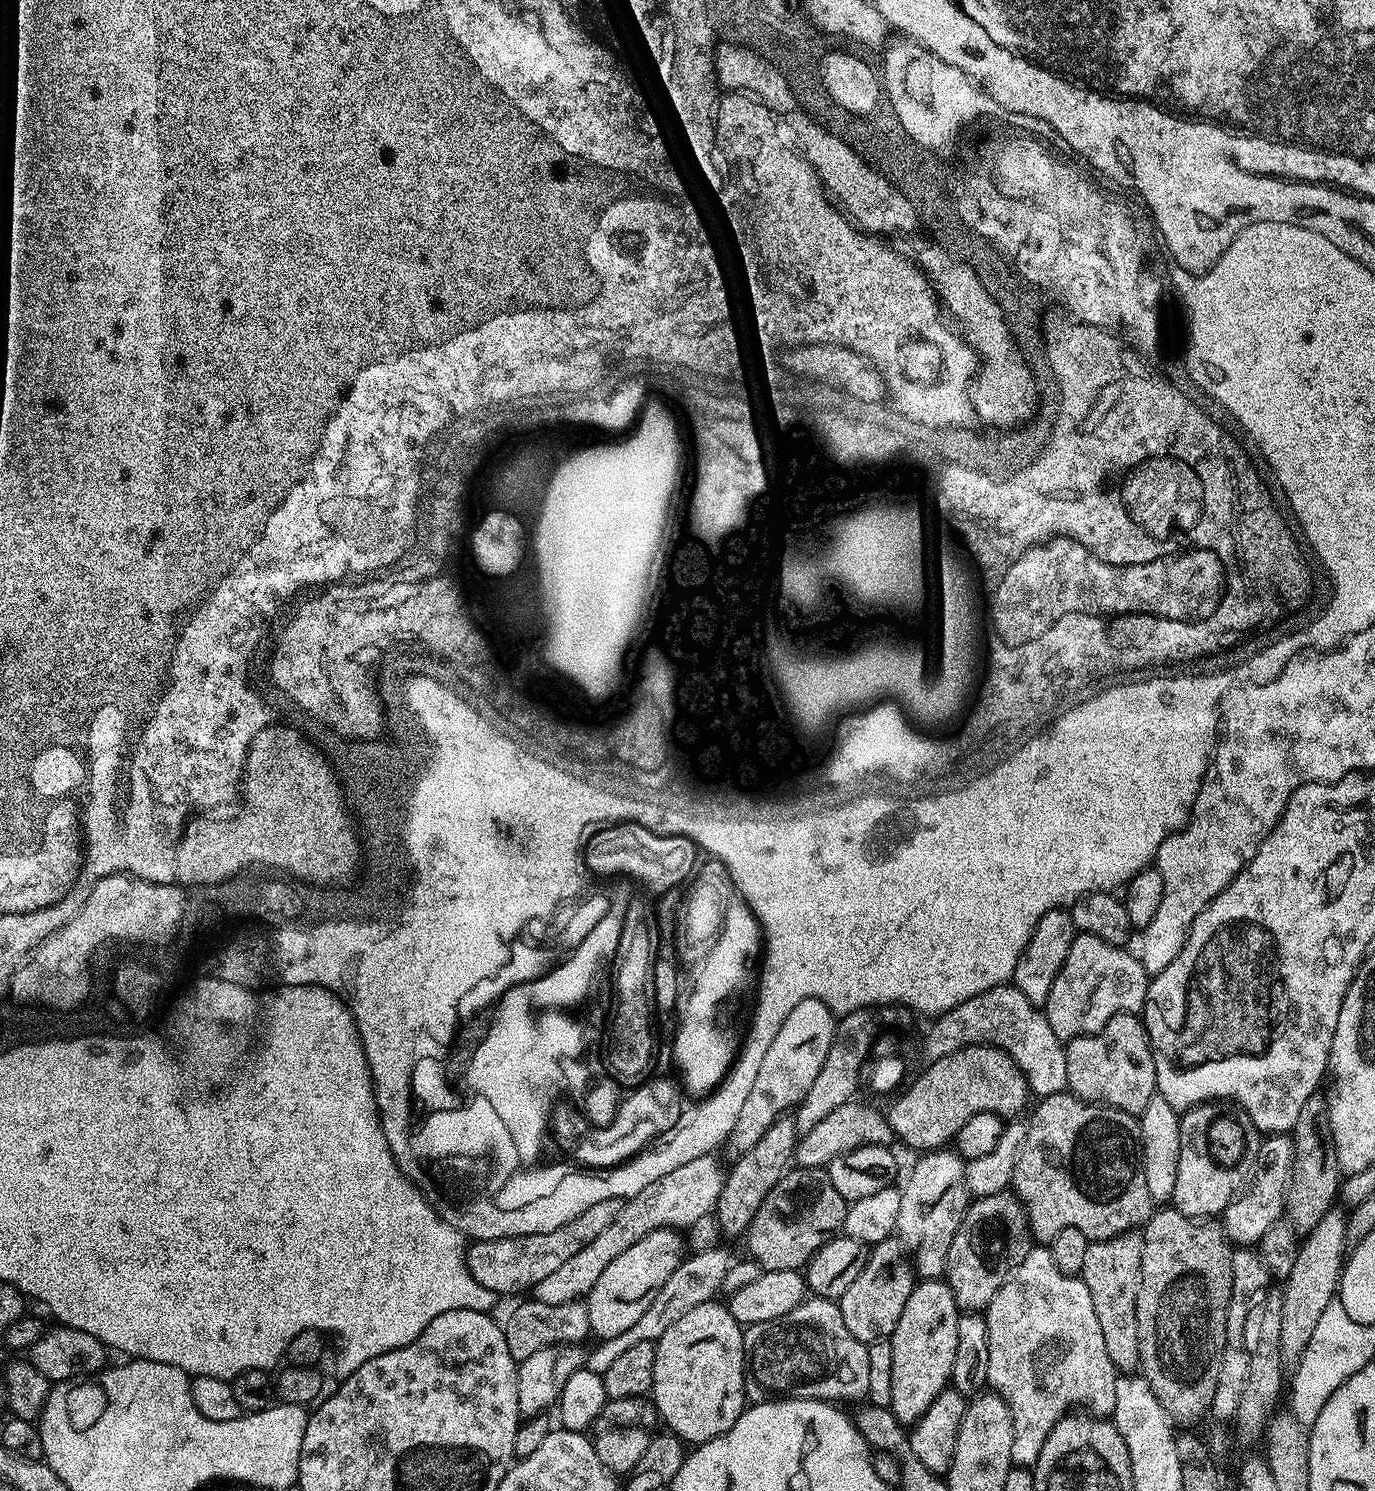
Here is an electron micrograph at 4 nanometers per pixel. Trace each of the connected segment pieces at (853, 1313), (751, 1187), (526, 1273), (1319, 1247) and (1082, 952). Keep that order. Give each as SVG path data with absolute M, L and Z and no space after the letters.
M889 1238L871 1245L862 1274L858 1274L858 1278L854 1278L850 1286L846 1286L838 1301L842 1310L842 1322L846 1322L846 1330L850 1330L854 1338L867 1345L891 1337L894 1326L898 1326L898 1318L902 1318L906 1298L910 1298L918 1283L909 1253L905 1245L900 1245L899 1242L901 1243L899 1239Z
M781 1118L766 1130L766 1134L750 1150L739 1153L736 1165L727 1169L724 1185L718 1194L718 1202L714 1209L714 1217L720 1223L720 1228L728 1236L743 1237L748 1231L754 1214L762 1206L762 1198L770 1194L772 1187L789 1171L794 1160L798 1143L796 1121L792 1118Z
M596 1208L582 1210L574 1222L566 1222L566 1226L558 1226L558 1230L546 1234L522 1234L493 1240L473 1239L473 1244L471 1241L467 1245L468 1269L478 1282L482 1282L482 1286L501 1297L511 1292L524 1292L527 1288L528 1291L535 1289L542 1278L547 1278L553 1270L559 1270L567 1260L574 1258L574 1254L578 1254L578 1250L594 1242L598 1231L597 1214Z
M1328 1211L1322 1222L1318 1222L1318 1226L1314 1226L1314 1230L1303 1237L1302 1243L1296 1249L1294 1270L1290 1270L1287 1280L1283 1281L1280 1354L1285 1365L1295 1365L1302 1358L1310 1337L1314 1335L1314 1329L1318 1327L1318 1318L1322 1318L1326 1306L1330 1306L1330 1302L1337 1299L1343 1256L1346 1252L1346 1216L1343 1211L1340 1212Z
M1080 934L1072 941L1070 954L1066 954L1066 962L1062 962L1062 970L1058 970L1054 986L1050 986L1050 998L1042 1006L1042 1011L1050 1022L1050 1030L1061 1042L1067 1042L1075 1036L1089 1036L1102 1030L1106 1022L1110 1022L1110 1018L1119 1012L1143 1013L1149 983L1150 977L1146 970L1142 970L1142 962L1138 962L1138 958L1134 958L1127 947L1111 945L1102 938Z

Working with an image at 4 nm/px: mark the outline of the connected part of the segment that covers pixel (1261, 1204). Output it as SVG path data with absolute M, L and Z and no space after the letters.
M1268 1134L1258 1144L1258 1167L1255 1169L1256 1181L1247 1185L1248 1193L1237 1195L1232 1203L1224 1207L1222 1213L1222 1232L1233 1245L1259 1245L1262 1234L1270 1226L1281 1223L1284 1216L1284 1194L1288 1189L1288 1179L1292 1168L1292 1142L1284 1134Z

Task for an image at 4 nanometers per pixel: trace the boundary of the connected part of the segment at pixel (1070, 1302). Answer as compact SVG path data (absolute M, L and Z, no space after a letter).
M1034 1246L1028 1251L1026 1258L1022 1258L1022 1262L1008 1273L1004 1284L998 1290L998 1294L994 1294L994 1298L988 1303L987 1308L983 1309L982 1315L986 1322L986 1330L988 1331L987 1387L995 1395L1000 1396L1004 1400L1010 1412L1010 1418L1012 1419L1012 1445L1010 1446L1010 1454L1012 1455L1013 1465L1035 1465L1038 1454L1042 1450L1042 1446L1046 1442L1050 1430L1054 1430L1054 1426L1069 1410L1087 1410L1096 1418L1111 1417L1114 1410L1114 1402L1116 1401L1116 1378L1118 1373L1114 1362L1110 1362L1110 1354L1106 1354L1106 1345L1102 1338L1102 1329L1098 1326L1098 1314L1094 1314L1094 1301L1090 1299L1090 1290L1086 1290L1084 1281L1076 1276L1064 1276L1062 1270L1058 1270L1058 1266L1054 1266L1054 1258L1047 1247Z

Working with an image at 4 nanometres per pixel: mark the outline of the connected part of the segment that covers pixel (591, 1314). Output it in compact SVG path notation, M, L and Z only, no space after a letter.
M659 1228L646 1238L638 1238L634 1246L627 1248L623 1254L618 1254L606 1270L598 1277L598 1282L588 1291L586 1303L588 1305L588 1317L592 1327L591 1335L605 1340L622 1334L622 1330L630 1330L642 1314L646 1314L646 1306L654 1298L654 1294L674 1274L682 1259L680 1253L681 1233L668 1228Z

